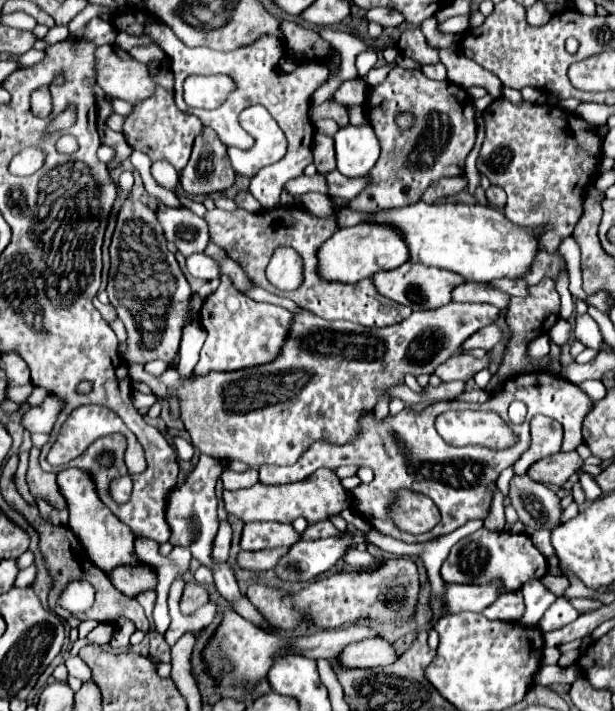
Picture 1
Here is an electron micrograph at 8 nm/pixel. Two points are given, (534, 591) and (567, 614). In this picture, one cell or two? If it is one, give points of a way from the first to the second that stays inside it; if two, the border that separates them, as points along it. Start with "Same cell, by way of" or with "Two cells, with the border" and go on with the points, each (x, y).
Two cells, with the border (538, 626), (540, 619), (544, 616), (544, 613), (550, 608), (550, 605), (554, 604), (554, 601), (557, 599), (557, 596)

